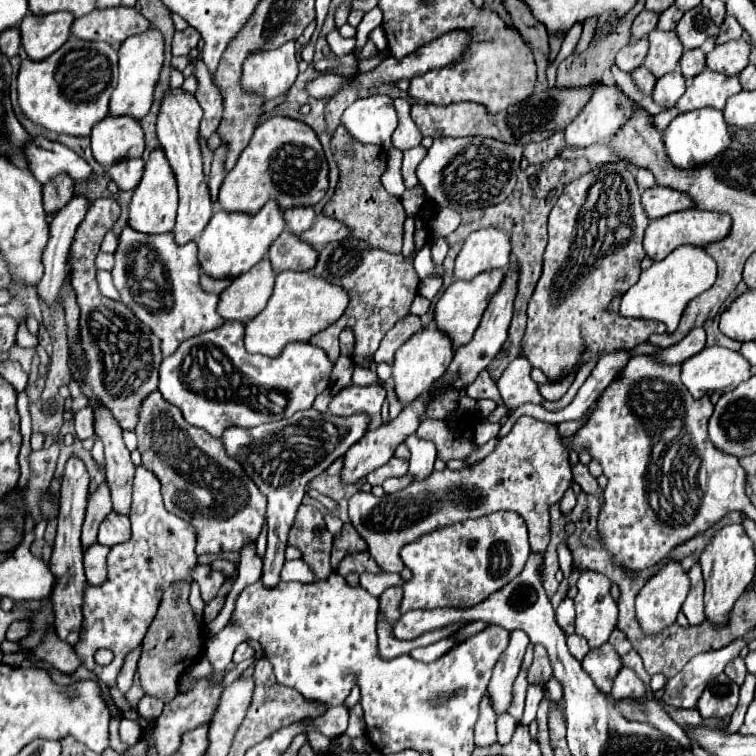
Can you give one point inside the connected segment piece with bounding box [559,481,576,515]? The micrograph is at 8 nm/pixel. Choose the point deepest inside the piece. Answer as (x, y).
(567, 503)

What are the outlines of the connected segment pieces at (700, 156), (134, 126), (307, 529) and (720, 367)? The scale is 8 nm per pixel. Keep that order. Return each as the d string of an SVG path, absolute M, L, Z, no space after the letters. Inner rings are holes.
M701 108L701 110L679 114L663 132L663 142L665 142L667 156L671 158L671 162L681 170L689 170L689 168L707 164L713 158L717 158L721 152L725 152L731 144L731 134L721 110Z
M107 116L91 130L91 150L103 168L143 154L143 128L131 116Z
M301 506L289 532L289 546L295 546L303 552L303 560L313 568L317 580L331 574L331 544L333 536L325 528L323 514L317 508L313 510L313 506Z
M711 346L683 362L681 380L689 394L695 398L709 396L711 392L725 392L745 382L751 364L735 350Z

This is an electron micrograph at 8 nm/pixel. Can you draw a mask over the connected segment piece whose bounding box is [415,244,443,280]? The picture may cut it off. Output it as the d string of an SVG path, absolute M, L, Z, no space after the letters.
M425 244L425 246L417 252L417 256L415 256L415 270L417 270L417 274L419 274L421 280L423 280L423 278L429 278L429 276L439 276L439 278L443 278L443 268L437 266L437 264L433 264L433 260L431 260L429 244Z

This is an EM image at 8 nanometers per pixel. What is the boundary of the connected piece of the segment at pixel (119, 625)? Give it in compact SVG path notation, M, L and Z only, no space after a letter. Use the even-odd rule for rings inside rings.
M143 466L135 470L133 482L133 508L131 508L131 538L115 544L109 552L109 576L103 586L85 588L83 600L83 636L75 644L75 650L85 668L97 674L105 686L115 686L119 668L131 648L141 644L151 620L155 618L163 592L179 582L189 580L191 568L197 564L195 554L195 530L185 520L171 516L165 510L159 480L151 476ZM99 648L109 648L115 658L109 666L99 666L93 654Z

